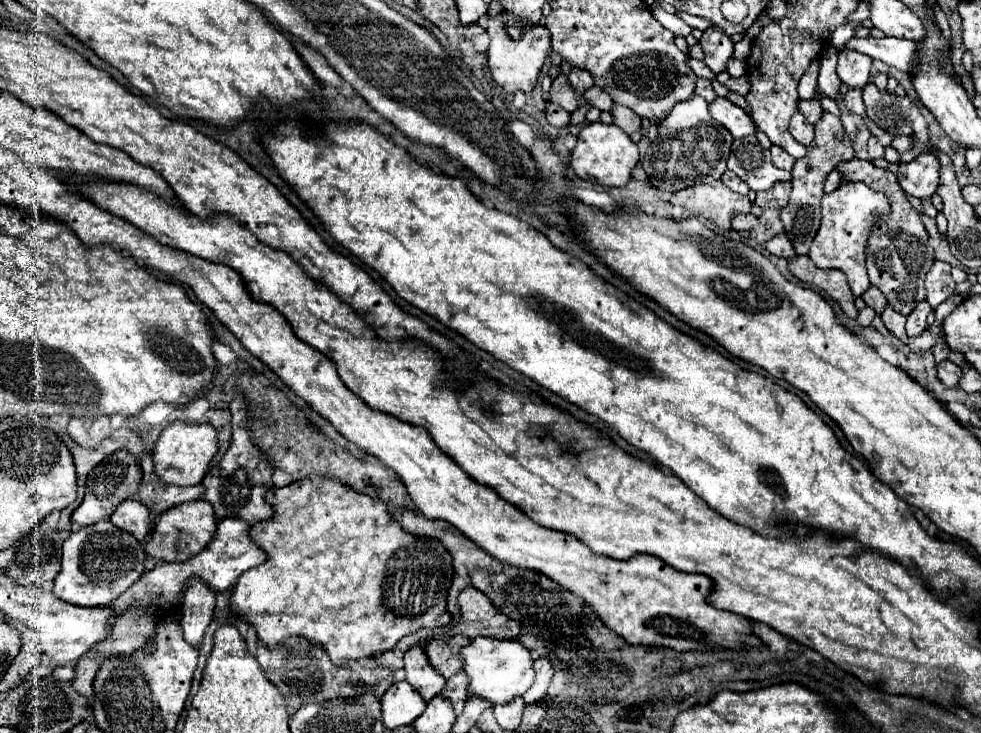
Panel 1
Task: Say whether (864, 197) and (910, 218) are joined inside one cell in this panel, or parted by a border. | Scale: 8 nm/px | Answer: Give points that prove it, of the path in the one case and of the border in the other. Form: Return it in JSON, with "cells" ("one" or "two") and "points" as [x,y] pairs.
{"cells":"two","points":[[842,184],[849,182],[865,183],[870,189],[885,193],[891,209],[888,214],[881,216],[876,221],[871,231]]}

